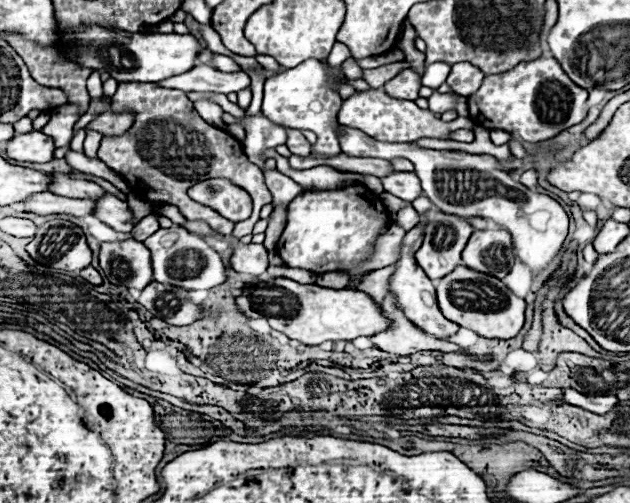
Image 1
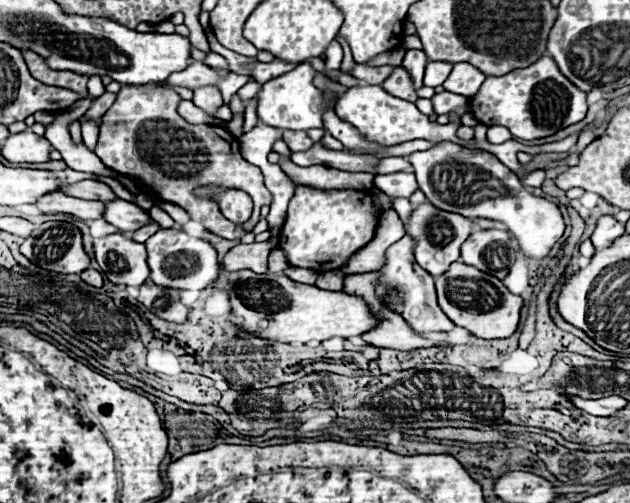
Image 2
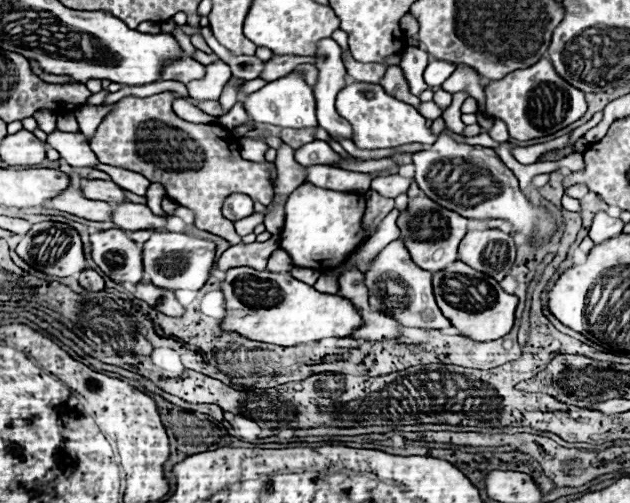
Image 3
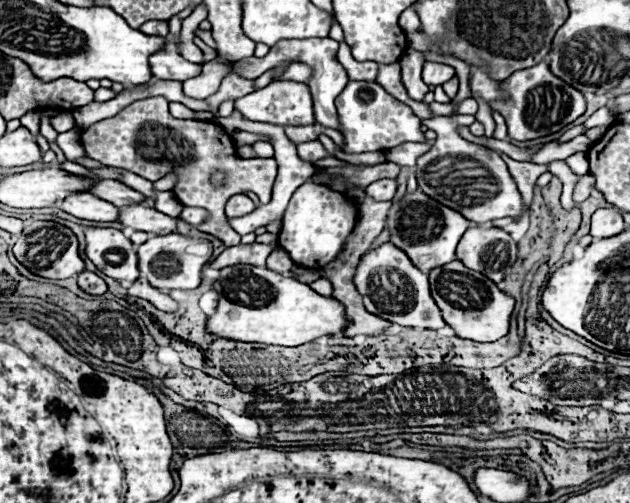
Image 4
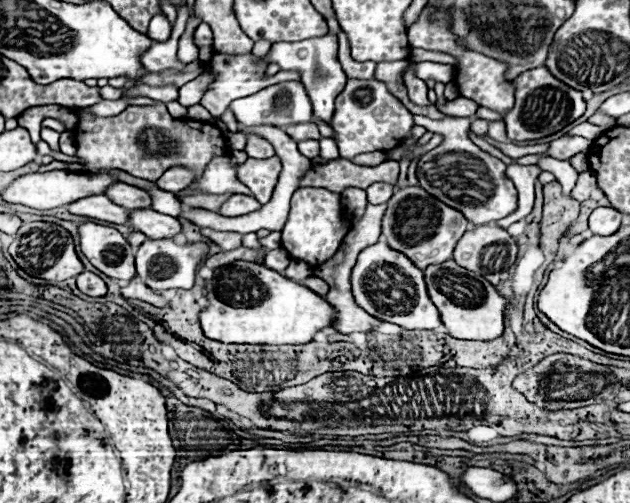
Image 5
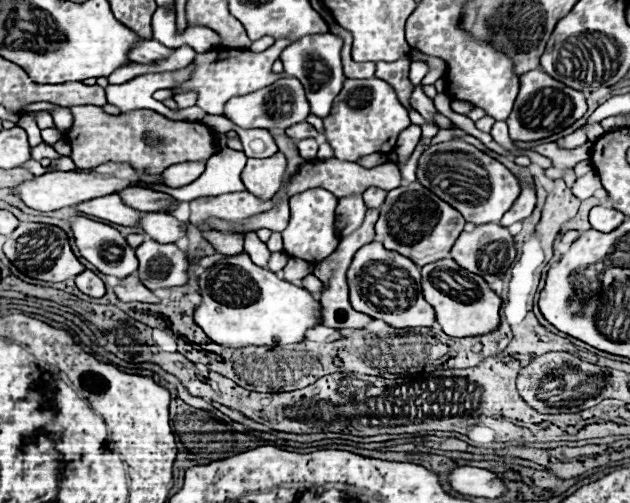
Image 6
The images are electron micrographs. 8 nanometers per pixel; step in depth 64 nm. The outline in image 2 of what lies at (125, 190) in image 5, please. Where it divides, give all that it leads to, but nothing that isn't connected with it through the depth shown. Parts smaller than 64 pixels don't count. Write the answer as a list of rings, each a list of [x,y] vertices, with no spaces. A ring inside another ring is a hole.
[[[82,180],[82,182],[76,182],[76,184],[62,184],[62,188],[58,188],[58,192],[66,192],[74,198],[100,200],[100,202],[108,202],[108,200],[116,198],[116,194],[110,190],[110,186],[106,186],[104,182],[96,182],[96,180]]]

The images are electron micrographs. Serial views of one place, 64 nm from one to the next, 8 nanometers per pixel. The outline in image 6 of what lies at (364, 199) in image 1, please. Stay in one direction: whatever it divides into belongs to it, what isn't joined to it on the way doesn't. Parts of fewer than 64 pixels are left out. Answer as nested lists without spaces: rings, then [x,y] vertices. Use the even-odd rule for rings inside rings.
[[[310,188],[306,192],[294,194],[290,198],[292,216],[290,216],[288,228],[282,232],[284,252],[292,258],[302,258],[302,260],[312,262],[312,264],[330,256],[330,252],[334,252],[334,248],[340,242],[340,236],[338,236],[336,226],[334,226],[336,204],[338,204],[338,198],[324,188]]]

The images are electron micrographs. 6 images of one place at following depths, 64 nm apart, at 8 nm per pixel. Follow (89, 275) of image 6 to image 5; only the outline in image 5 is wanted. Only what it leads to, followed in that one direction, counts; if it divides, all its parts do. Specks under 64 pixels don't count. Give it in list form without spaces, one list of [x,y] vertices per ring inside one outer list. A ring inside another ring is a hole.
[[[82,272],[80,276],[76,276],[76,284],[78,288],[88,294],[88,296],[104,296],[106,294],[106,284],[100,276],[92,274],[92,272]]]

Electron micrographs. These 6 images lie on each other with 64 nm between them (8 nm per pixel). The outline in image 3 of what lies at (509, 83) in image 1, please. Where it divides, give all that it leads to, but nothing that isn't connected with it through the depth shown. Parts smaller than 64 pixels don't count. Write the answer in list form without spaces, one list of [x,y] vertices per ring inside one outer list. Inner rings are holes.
[[[548,58],[538,60],[534,66],[524,70],[514,70],[500,80],[490,80],[484,86],[484,114],[494,120],[502,120],[508,126],[508,132],[516,140],[532,140],[540,136],[554,134],[568,124],[580,120],[586,112],[584,94],[562,80],[554,72],[554,66]]]

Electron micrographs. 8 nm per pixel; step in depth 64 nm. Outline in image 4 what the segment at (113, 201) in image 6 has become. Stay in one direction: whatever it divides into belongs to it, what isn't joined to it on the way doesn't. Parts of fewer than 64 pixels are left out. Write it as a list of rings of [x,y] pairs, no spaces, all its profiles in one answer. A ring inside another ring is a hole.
[[[76,192],[74,196],[68,196],[66,200],[60,200],[54,206],[76,218],[84,218],[84,220],[92,220],[92,222],[118,220],[118,208],[114,204],[100,200],[88,192]]]

